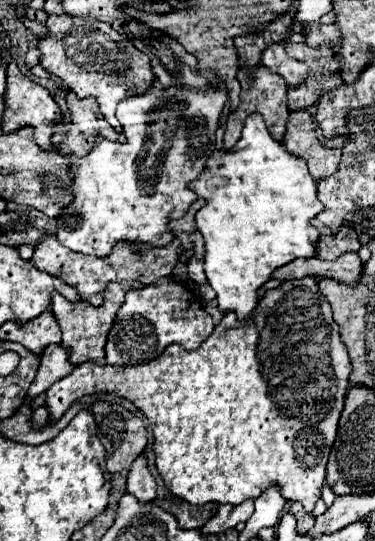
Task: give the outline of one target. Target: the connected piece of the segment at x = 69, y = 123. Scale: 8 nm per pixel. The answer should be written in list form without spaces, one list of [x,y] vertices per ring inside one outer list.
[[[76,93],[66,95],[68,105],[68,117],[60,121],[60,125],[52,125],[52,143],[58,147],[62,155],[66,153],[78,153],[86,155],[92,145],[94,135],[104,135],[110,141],[122,141],[122,133],[118,133],[114,127],[108,125],[106,117],[100,113],[100,107],[96,105],[94,97],[80,99]]]

